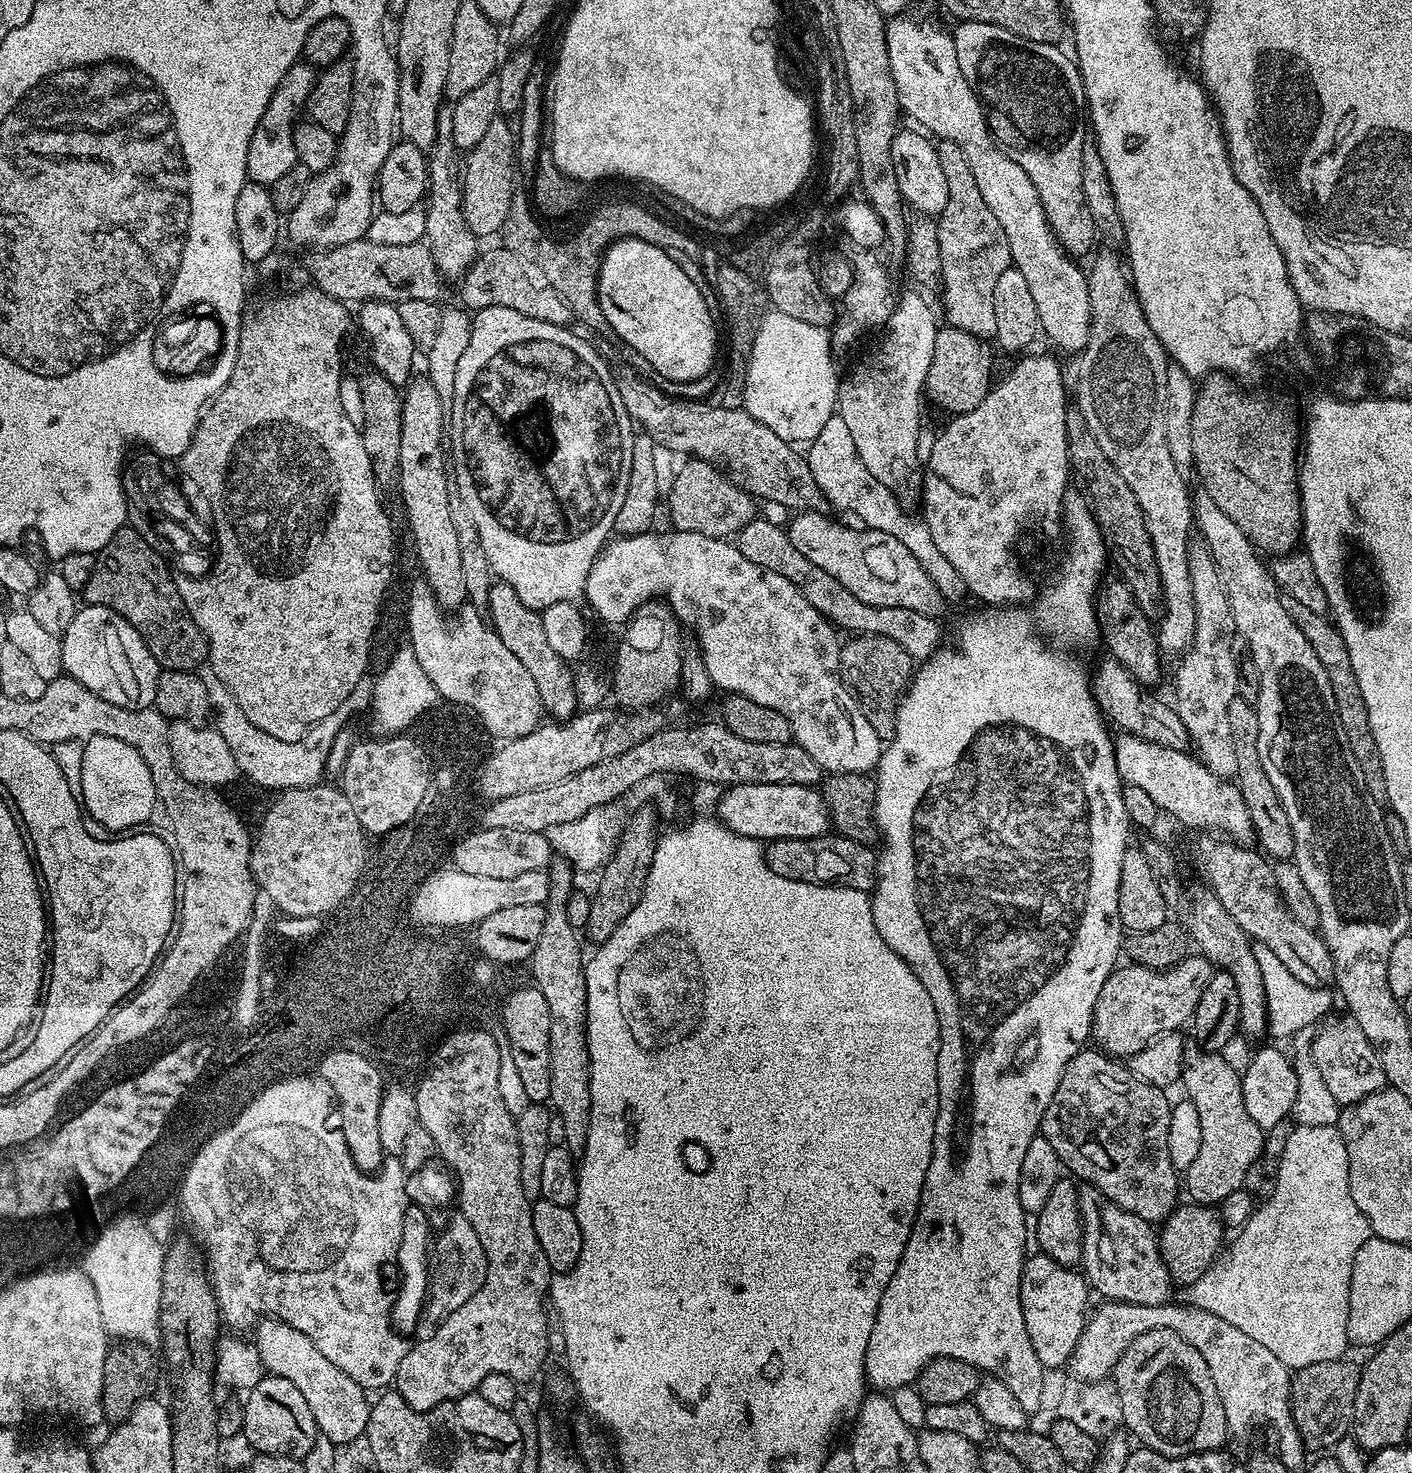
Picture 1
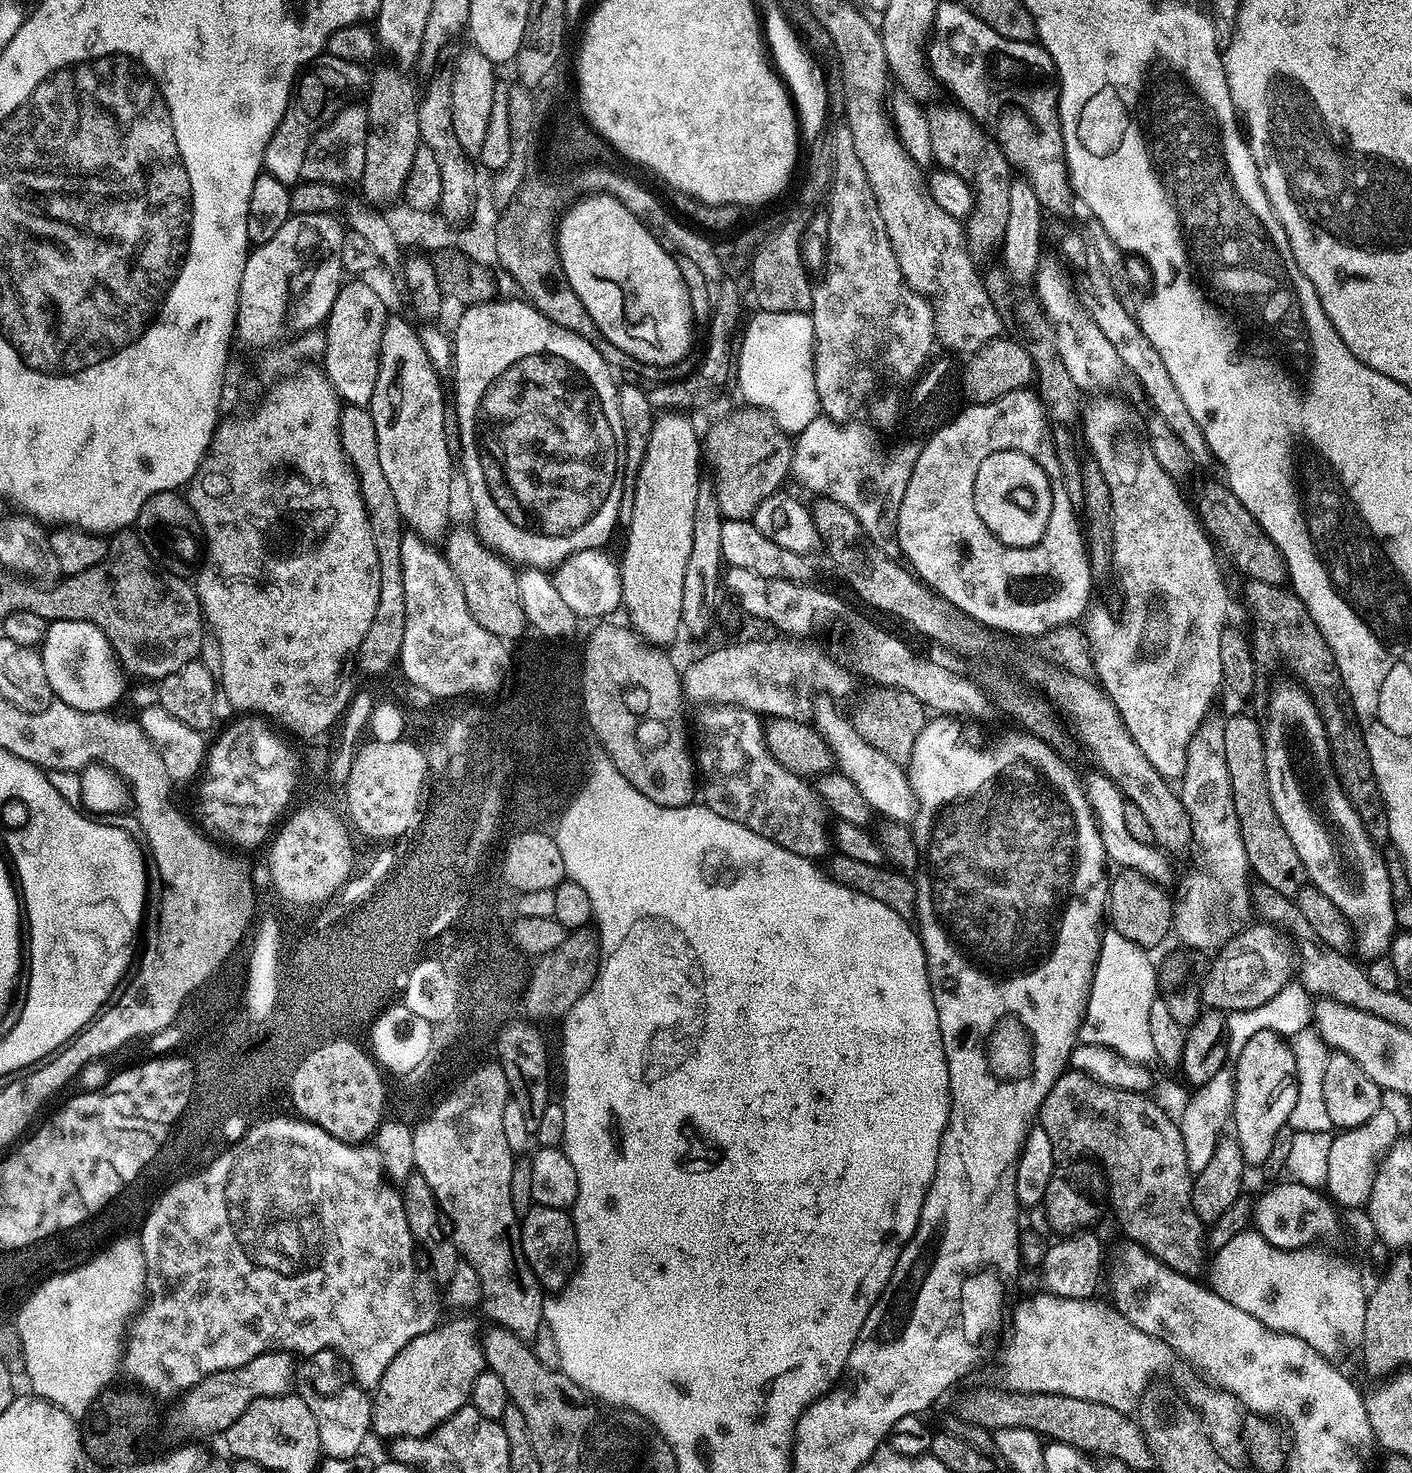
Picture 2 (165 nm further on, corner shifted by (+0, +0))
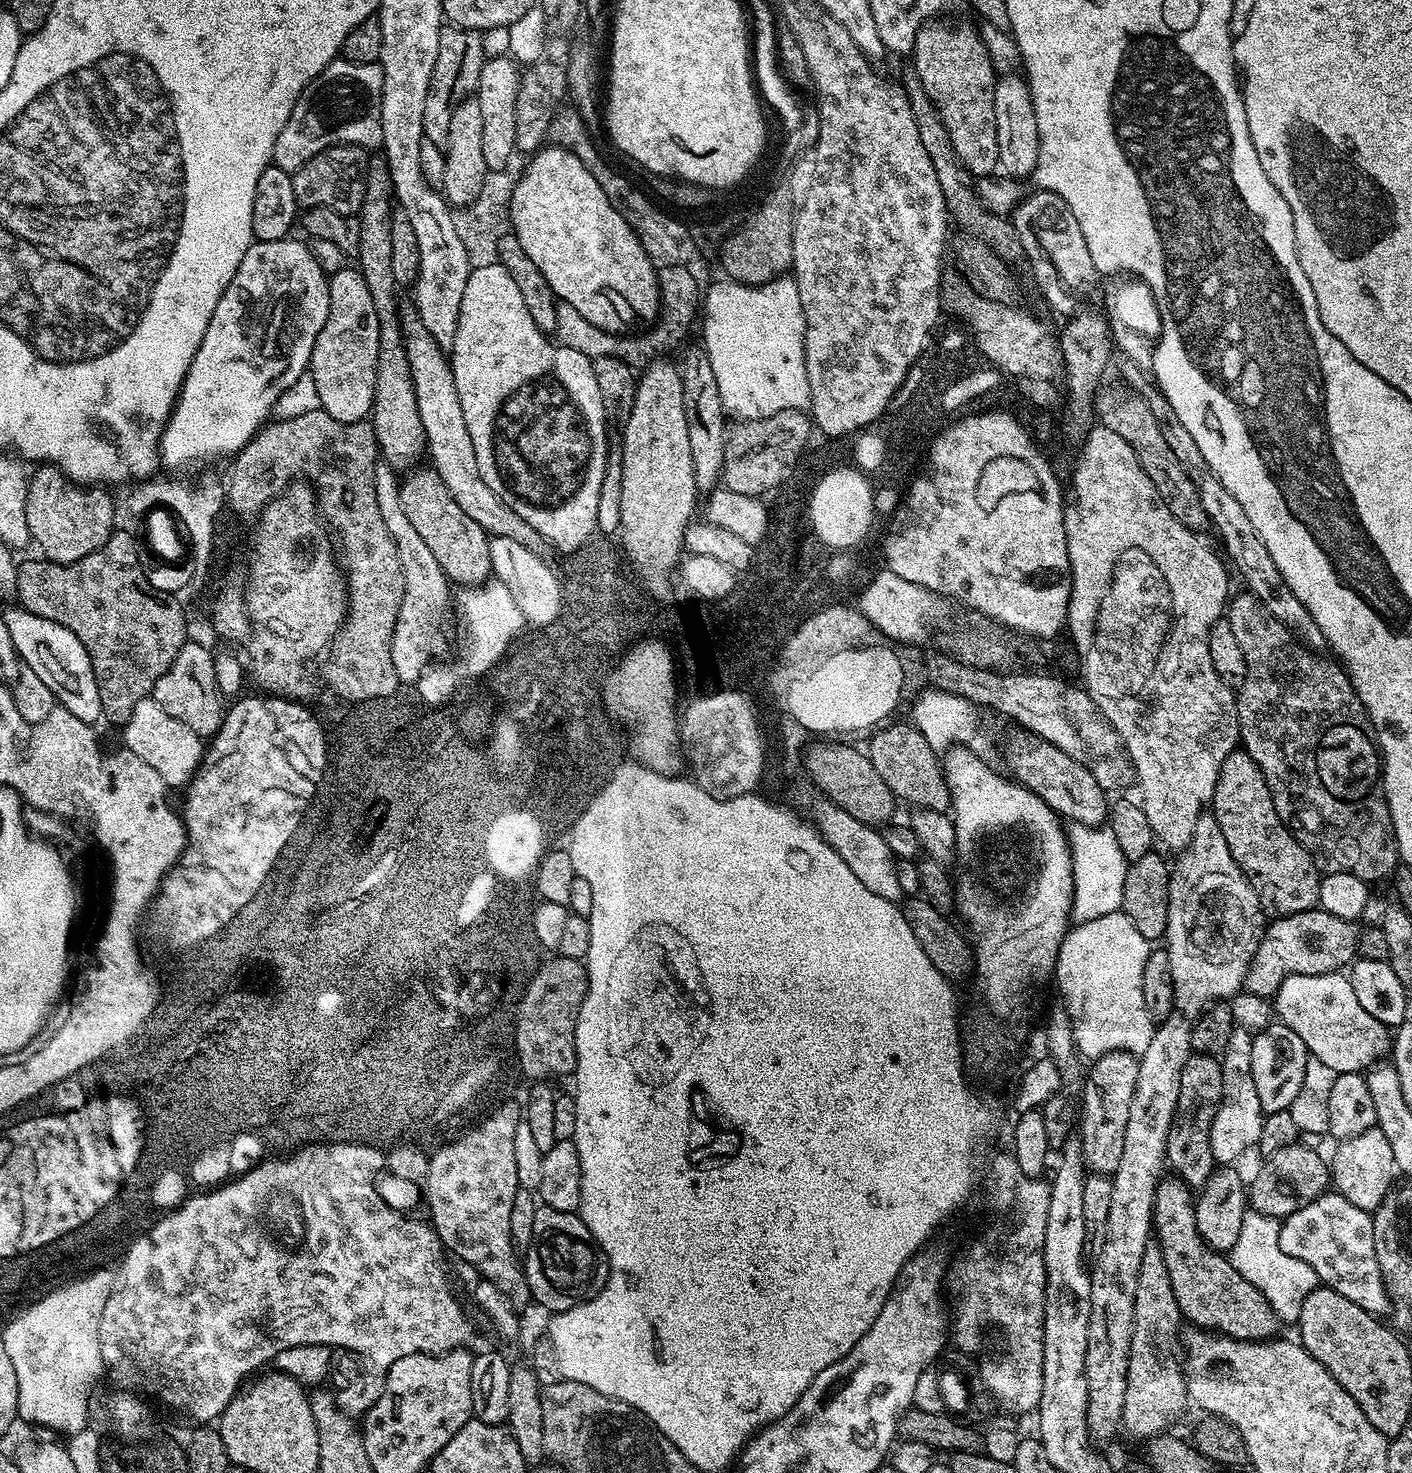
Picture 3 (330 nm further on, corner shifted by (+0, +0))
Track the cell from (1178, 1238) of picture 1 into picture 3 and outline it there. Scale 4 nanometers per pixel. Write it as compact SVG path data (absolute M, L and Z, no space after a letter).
M1297 1142L1275 1151L1263 1161L1264 1165L1256 1172L1256 1177L1247 1185L1248 1203L1251 1211L1272 1216L1276 1221L1283 1221L1285 1216L1310 1206L1316 1198L1324 1195L1330 1188L1330 1164L1304 1142Z

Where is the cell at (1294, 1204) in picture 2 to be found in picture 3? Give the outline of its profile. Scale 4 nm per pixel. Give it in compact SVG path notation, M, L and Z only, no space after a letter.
M1329 1190L1310 1202L1310 1206L1302 1206L1302 1210L1285 1216L1278 1244L1290 1258L1309 1264L1323 1287L1332 1288L1342 1298L1350 1298L1354 1306L1362 1306L1362 1310L1377 1318L1389 1311L1388 1291L1382 1270L1378 1270L1378 1254L1374 1254L1372 1212L1354 1206L1340 1192Z

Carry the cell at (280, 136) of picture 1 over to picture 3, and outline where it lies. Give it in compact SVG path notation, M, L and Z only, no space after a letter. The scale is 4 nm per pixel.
M337 58L326 65L304 87L278 142L274 142L272 163L294 173L314 154L335 144L357 144L365 150L379 149L382 138L382 70L379 63L355 64Z

